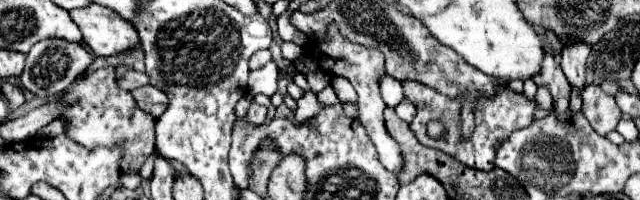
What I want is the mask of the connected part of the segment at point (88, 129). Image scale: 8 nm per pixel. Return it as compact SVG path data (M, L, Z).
M112 67L98 69L96 73L78 79L74 83L74 91L64 95L62 103L70 103L64 109L64 119L68 123L66 135L70 135L74 141L92 147L92 145L116 145L120 143L124 147L124 159L122 169L126 171L138 171L140 165L146 161L146 157L154 151L154 125L156 119L150 113L144 113L136 107L132 93L124 91L116 85L116 75Z

